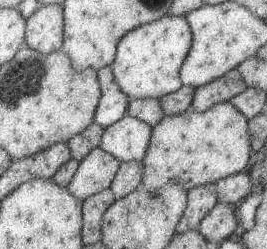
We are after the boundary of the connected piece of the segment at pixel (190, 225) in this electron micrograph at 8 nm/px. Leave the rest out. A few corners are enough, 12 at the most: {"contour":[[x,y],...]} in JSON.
{"contour":[[215,183],[187,191],[175,233],[194,229],[217,201]]}

